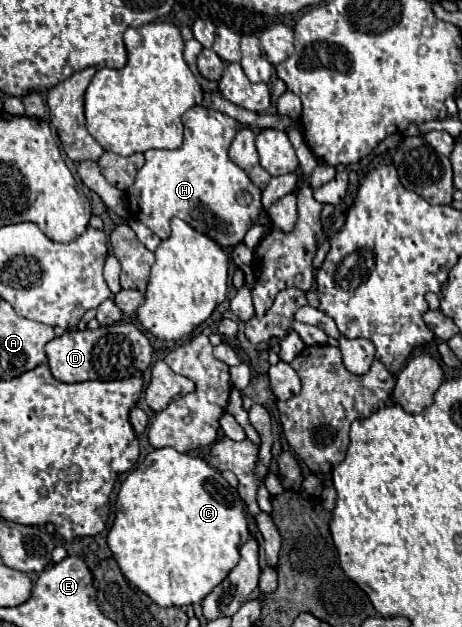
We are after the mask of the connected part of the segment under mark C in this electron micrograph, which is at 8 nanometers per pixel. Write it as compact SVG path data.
M162 447L128 473L116 501L116 519L108 533L108 547L122 575L160 607L198 605L220 585L240 561L240 545L248 539L246 507L238 491L204 459Z

